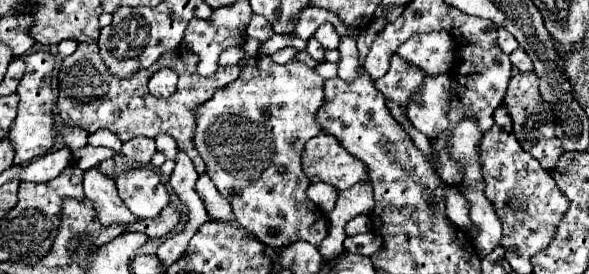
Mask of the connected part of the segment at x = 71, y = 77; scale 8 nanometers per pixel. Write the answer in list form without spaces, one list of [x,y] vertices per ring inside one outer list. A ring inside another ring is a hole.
[[[79,44],[75,54],[67,56],[59,70],[59,100],[57,100],[59,114],[61,114],[63,122],[67,122],[69,126],[81,128],[87,134],[107,128],[107,130],[115,132],[121,142],[127,142],[135,136],[155,138],[157,134],[171,134],[175,138],[175,142],[179,146],[183,146],[183,150],[187,150],[187,156],[191,156],[195,170],[199,174],[203,174],[205,162],[199,156],[199,152],[195,152],[195,146],[193,146],[195,118],[191,114],[191,106],[199,106],[203,102],[207,102],[215,94],[215,90],[231,84],[239,76],[241,68],[225,66],[225,68],[219,68],[217,74],[213,74],[211,78],[203,78],[197,72],[197,64],[199,64],[199,56],[181,44],[177,50],[163,54],[163,58],[159,58],[159,62],[155,62],[147,70],[137,70],[131,76],[115,78],[105,68],[105,64],[99,56],[97,44]],[[161,68],[171,68],[179,74],[177,92],[173,96],[169,96],[167,100],[155,98],[145,90],[145,82],[149,82],[149,78]]]

